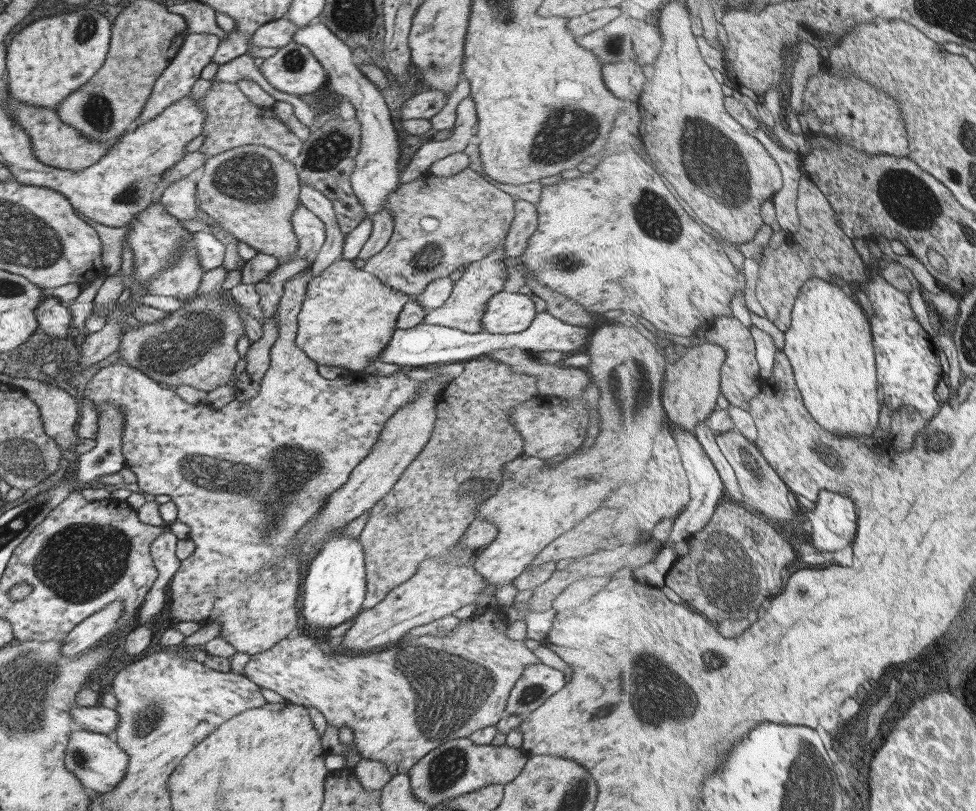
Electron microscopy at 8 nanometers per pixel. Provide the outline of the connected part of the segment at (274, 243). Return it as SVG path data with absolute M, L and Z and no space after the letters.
M247 144L231 148L225 152L206 158L203 173L196 184L197 218L202 220L211 217L220 229L229 232L239 242L254 248L257 253L272 256L276 259L276 266L283 264L294 256L297 239L292 229L290 218L297 208L300 184L298 174L292 161L285 160L274 150L265 146Z

